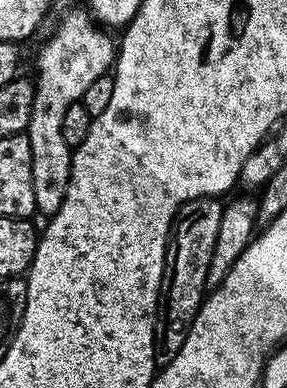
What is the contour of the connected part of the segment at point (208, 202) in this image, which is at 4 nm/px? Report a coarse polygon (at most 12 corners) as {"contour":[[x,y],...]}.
{"contour":[[223,201],[180,206],[154,315],[155,365],[180,354],[207,295]]}

